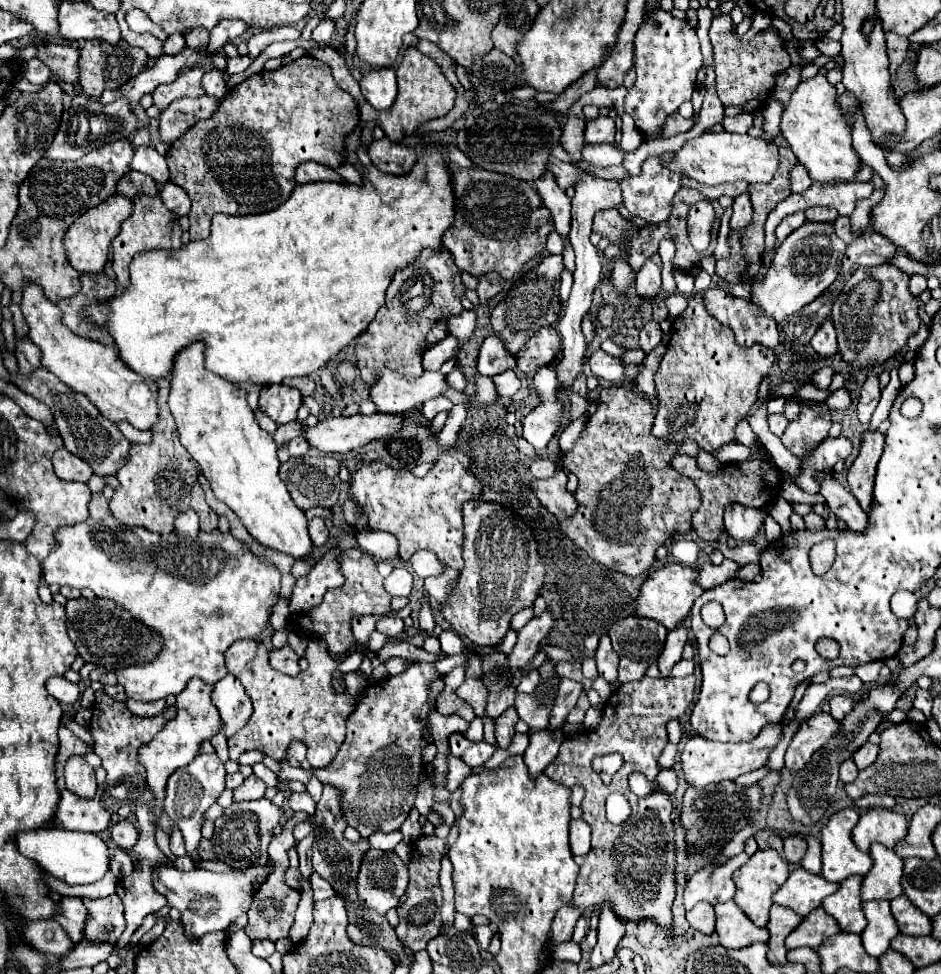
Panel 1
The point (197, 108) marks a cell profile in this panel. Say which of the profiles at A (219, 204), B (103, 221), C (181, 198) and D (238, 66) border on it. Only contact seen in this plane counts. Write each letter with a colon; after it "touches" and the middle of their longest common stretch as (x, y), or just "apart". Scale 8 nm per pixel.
A: touches (195, 123)
B: apart
C: apart
D: apart

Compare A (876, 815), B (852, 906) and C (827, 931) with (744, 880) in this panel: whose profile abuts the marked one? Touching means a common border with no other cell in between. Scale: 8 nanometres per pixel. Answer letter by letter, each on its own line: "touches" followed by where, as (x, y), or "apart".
A: apart
B: apart
C: apart

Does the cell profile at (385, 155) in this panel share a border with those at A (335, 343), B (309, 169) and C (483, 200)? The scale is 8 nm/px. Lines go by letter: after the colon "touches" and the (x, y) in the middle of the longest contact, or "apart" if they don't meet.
A: touches (390, 173)
B: apart
C: apart

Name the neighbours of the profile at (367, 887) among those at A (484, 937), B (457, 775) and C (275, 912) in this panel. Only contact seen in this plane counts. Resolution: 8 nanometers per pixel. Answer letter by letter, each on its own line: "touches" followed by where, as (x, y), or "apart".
A: apart
B: apart
C: apart

